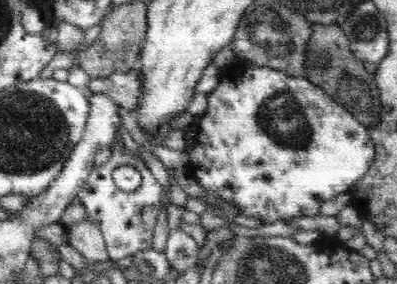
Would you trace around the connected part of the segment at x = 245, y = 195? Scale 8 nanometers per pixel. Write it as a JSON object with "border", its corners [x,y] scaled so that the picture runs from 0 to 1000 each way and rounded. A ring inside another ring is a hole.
{"border":[[[645,229],[627,236],[622,254],[627,261],[607,275],[632,275],[637,310],[647,317],[647,352],[662,352],[668,380],[647,387],[637,366],[642,352],[587,352],[602,366],[597,387],[557,394],[521,331],[521,387],[489,408],[484,433],[491,444],[491,500],[511,521],[531,585],[496,592],[486,627],[521,673],[587,722],[599,754],[660,771],[668,785],[804,757],[804,729],[819,704],[877,676],[899,634],[912,634],[940,577],[947,528],[927,451],[879,387],[854,380],[804,299],[778,278],[725,268],[688,239]]]}

